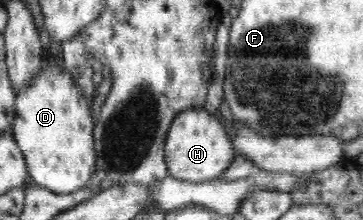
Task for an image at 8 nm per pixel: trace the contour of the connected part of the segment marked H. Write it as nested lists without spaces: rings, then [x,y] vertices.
[[[205,109],[180,111],[166,135],[165,161],[170,175],[178,180],[203,183],[219,179],[236,158],[237,151],[230,142],[221,118],[214,117]]]

